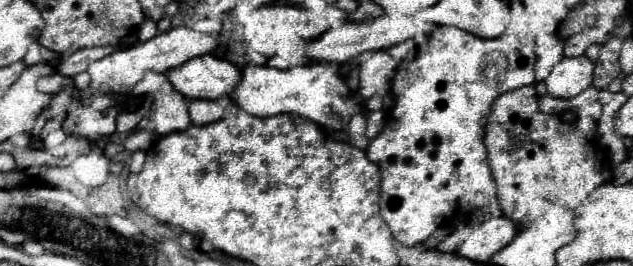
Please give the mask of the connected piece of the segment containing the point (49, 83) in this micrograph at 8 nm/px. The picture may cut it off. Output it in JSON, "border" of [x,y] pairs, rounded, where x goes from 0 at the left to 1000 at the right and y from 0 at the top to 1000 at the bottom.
{"border":[[[85,271],[82,286],[66,286],[57,316],[63,331],[63,346],[73,346],[73,353],[88,353],[101,331],[114,331],[114,293],[104,293],[104,286],[95,286],[92,271]]]}

